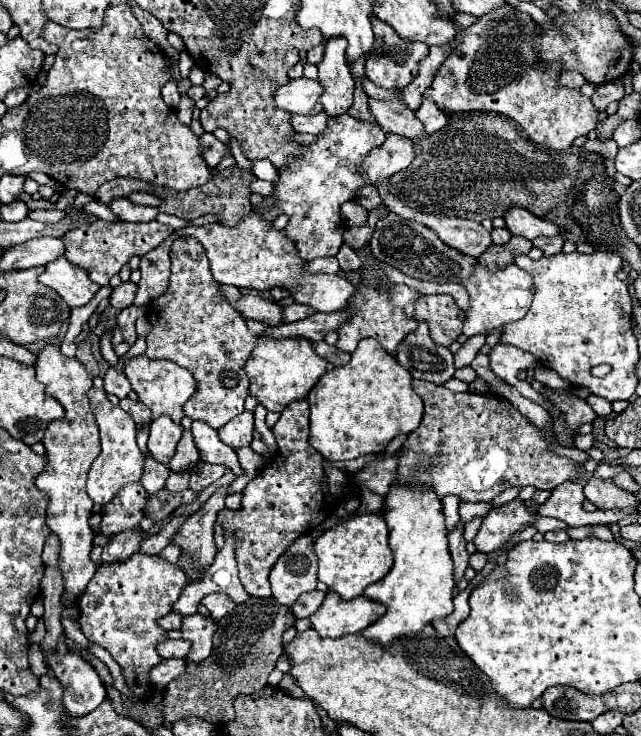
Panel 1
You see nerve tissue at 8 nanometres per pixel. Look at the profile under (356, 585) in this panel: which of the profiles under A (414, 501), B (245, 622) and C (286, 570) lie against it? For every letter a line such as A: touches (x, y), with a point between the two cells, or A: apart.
A: touches (391, 553)
B: apart
C: touches (317, 560)

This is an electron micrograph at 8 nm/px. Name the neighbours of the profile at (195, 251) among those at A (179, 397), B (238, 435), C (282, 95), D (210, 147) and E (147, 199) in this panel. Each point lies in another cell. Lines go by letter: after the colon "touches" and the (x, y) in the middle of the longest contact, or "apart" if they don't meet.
A: touches (181, 367)
B: touches (231, 419)
C: apart
D: apart
E: apart

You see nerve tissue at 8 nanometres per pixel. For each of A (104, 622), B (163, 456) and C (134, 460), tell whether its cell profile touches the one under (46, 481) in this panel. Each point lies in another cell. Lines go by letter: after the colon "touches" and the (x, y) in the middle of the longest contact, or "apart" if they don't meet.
A: touches (87, 586)
B: apart
C: touches (99, 441)

